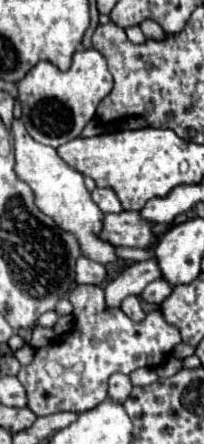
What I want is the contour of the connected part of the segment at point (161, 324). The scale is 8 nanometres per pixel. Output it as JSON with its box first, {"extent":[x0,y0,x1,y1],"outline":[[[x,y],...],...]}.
{"extent":[17,286,181,416],"outline":[[[75,286],[69,294],[77,324],[65,340],[35,350],[29,366],[17,378],[27,390],[29,408],[37,416],[57,412],[87,412],[107,398],[107,380],[115,372],[131,374],[137,368],[157,368],[181,342],[175,326],[167,324],[161,312],[149,312],[143,322],[133,322],[119,308],[107,308],[101,286]]]}

